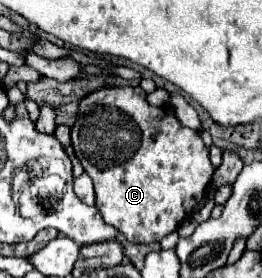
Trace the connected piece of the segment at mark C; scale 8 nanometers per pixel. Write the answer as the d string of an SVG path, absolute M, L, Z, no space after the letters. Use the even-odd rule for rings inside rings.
M140 86L100 88L84 96L76 124L72 126L72 148L82 162L84 172L94 180L96 208L102 218L134 244L160 242L166 234L174 232L186 218L190 218L214 174L200 132L182 126L170 106L150 106L146 102L146 92Z

